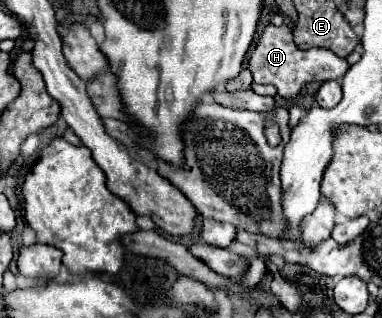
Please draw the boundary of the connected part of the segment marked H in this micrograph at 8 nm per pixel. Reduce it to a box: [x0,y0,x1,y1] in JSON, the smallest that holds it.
[248,25,348,99]

